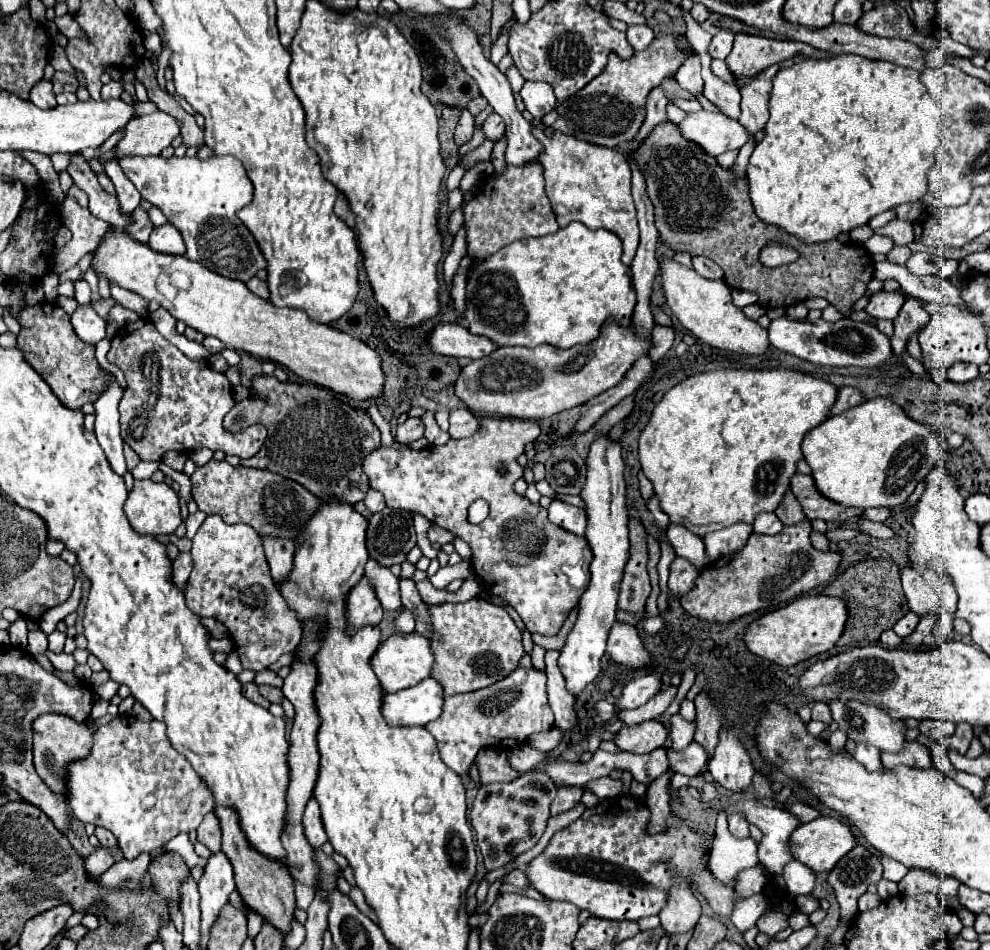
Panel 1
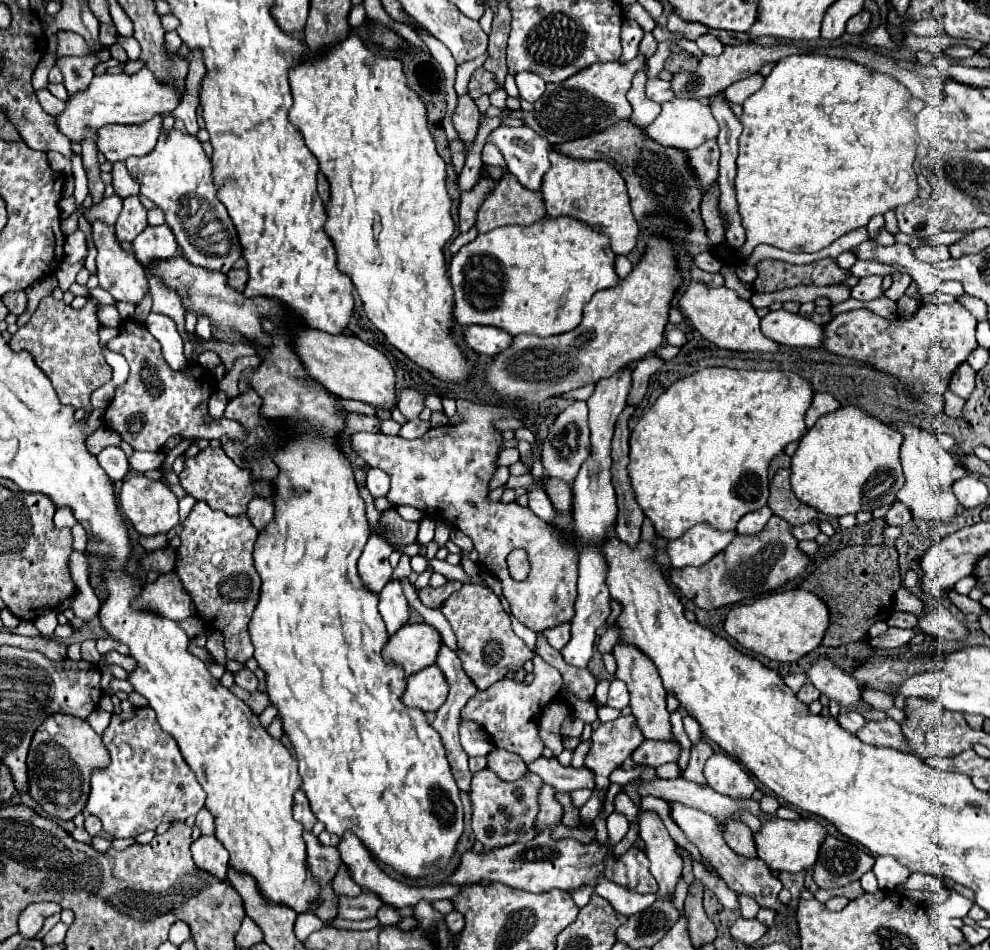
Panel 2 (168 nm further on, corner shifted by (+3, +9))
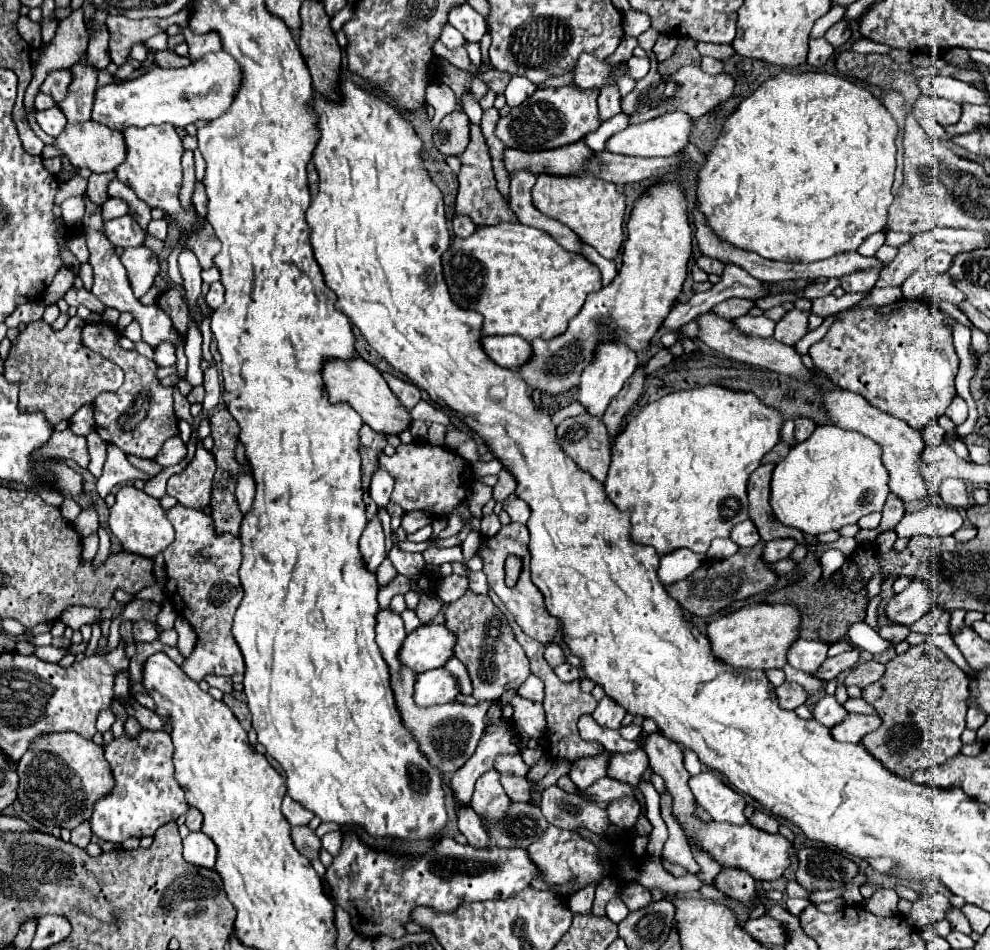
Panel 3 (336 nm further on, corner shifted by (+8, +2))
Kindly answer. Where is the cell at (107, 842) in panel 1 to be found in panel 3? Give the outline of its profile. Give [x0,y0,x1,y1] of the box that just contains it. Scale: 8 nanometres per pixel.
[70,821,92,849]

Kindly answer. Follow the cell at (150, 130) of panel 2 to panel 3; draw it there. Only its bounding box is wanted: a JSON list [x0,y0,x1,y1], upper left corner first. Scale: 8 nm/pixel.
[44,121,126,173]

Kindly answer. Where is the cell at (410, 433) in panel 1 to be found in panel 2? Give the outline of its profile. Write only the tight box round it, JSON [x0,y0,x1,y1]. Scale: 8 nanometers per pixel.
[397,390,425,420]

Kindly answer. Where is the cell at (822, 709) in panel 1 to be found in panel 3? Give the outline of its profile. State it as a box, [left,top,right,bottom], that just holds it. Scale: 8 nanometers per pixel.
[774,681,806,711]

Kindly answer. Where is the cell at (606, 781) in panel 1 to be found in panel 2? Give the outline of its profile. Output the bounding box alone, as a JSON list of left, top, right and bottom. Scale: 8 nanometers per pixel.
[527,758,595,792]

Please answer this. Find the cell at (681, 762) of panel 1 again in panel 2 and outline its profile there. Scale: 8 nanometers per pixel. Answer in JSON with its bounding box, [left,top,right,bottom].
[633,740,681,768]

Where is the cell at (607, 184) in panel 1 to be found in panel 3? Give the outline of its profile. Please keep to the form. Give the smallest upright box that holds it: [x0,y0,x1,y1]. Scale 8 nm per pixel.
[532,175,624,259]

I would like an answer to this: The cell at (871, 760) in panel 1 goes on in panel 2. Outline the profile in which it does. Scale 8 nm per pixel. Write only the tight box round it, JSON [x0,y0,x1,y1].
[837,710,867,734]

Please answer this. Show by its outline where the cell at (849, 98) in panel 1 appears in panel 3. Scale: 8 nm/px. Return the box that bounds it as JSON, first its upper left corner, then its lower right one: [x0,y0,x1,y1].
[696,71,898,263]

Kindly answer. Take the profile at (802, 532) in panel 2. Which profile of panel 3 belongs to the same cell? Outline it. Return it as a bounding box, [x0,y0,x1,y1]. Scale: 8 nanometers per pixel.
[762,539,796,563]

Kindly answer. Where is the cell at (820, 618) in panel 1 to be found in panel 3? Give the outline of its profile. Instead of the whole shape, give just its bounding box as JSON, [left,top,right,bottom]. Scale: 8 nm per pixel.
[706,603,798,671]

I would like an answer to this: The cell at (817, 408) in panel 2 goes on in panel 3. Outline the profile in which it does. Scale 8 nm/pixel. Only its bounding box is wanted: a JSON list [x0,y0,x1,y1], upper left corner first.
[794,417,816,443]

